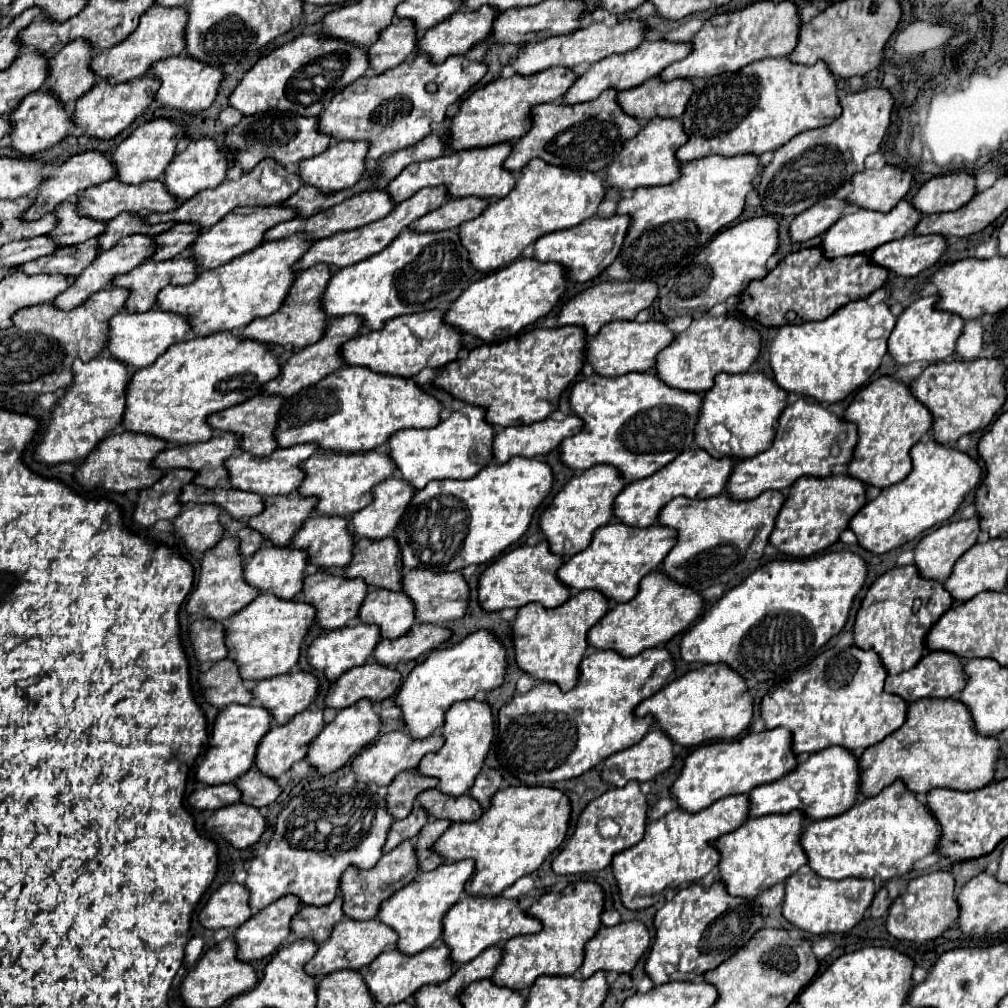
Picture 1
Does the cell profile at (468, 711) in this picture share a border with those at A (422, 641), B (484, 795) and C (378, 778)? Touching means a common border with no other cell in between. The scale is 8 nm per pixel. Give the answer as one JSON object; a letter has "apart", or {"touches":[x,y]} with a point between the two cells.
{"A":"apart","B":{"touches":[475,780]},"C":{"touches":[433,751]}}

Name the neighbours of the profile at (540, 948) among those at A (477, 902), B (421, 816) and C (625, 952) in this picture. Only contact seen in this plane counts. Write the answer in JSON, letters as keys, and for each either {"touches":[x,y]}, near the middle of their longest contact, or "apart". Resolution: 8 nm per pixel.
{"A":{"touches":[527,933]},"B":"apart","C":{"touches":[585,947]}}

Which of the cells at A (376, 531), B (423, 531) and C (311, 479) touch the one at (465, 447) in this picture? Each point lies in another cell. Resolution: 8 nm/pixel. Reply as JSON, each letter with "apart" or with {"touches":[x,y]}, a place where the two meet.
{"A":{"touches":[407,481]},"B":{"touches":[455,478]},"C":{"touches":[393,461]}}

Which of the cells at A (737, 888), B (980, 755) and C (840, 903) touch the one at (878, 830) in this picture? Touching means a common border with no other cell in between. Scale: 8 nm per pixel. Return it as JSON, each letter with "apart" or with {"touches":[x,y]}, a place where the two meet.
{"A":{"touches":[802,845]},"B":{"touches":[890,785]},"C":{"touches":[839,879]}}

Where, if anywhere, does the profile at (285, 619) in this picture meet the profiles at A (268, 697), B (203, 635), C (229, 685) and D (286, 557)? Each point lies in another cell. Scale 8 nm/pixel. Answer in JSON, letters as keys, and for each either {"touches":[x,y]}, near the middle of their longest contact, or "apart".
{"A":{"touches":[276,675]},"B":{"touches":[225,639]},"C":{"touches":[238,667]},"D":{"touches":[278,595]}}

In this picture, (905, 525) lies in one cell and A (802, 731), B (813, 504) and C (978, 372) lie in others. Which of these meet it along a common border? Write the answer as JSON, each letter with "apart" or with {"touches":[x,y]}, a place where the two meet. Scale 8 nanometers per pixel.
{"A":"apart","B":{"touches":[856,513]},"C":{"touches":[941,443]}}

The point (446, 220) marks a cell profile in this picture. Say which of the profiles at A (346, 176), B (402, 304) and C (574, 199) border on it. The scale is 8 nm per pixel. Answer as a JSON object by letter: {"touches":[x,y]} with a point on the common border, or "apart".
{"A":"apart","B":{"touches":[433,230]},"C":{"touches":[476,216]}}

